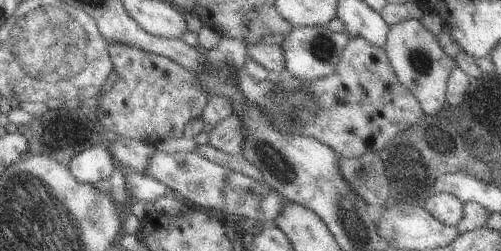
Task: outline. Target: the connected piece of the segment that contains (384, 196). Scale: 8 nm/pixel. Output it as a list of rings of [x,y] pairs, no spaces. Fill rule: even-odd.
[[[376,153],[364,154],[361,158],[340,158],[343,176],[355,192],[368,204],[389,204],[390,188],[381,159]]]

